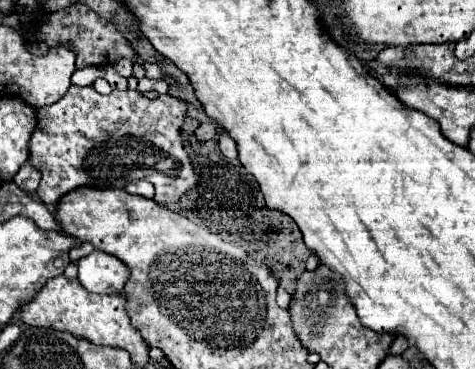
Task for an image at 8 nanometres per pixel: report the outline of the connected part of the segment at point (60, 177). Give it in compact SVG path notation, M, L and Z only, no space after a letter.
M72 85L62 99L52 105L38 109L38 131L34 131L30 141L30 163L40 169L42 181L36 189L38 197L46 205L56 205L68 191L88 185L88 187L124 187L130 181L144 179L156 187L154 201L158 205L174 205L182 195L198 185L198 175L192 167L188 153L184 151L180 127L186 117L186 103L172 95L160 95L150 101L140 91L112 91L110 95L100 95L94 87Z

